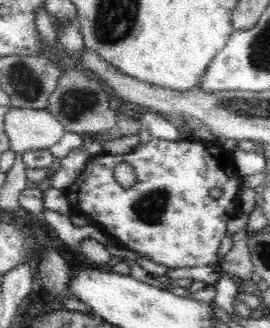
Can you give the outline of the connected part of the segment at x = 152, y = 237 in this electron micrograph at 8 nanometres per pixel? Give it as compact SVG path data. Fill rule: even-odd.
M154 138L149 143L140 143L125 155L109 155L102 153L91 158L88 160L88 163L86 163L84 172L74 181L72 186L65 189L65 193L72 209L76 208L96 221L102 231L115 240L118 247L129 249L130 251L137 253L139 256L145 257L154 263L169 267L169 269L180 269L180 267L202 267L202 265L219 264L218 253L220 253L220 245L227 232L226 225L228 225L228 219L234 217L234 215L237 215L240 211L239 196L240 191L243 189L242 178L243 177L240 177L235 168L233 151L227 151L220 145L202 140L190 141L185 138L173 141ZM118 163L130 163L130 165L135 169L137 179L136 183L130 187L130 189L124 189L124 187L122 187L122 185L120 185L114 178L114 167L116 167ZM216 188L222 190L222 196L218 197L218 199L210 197L210 190Z

